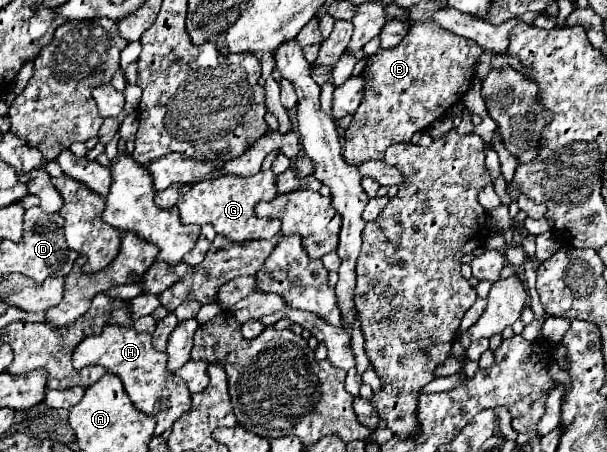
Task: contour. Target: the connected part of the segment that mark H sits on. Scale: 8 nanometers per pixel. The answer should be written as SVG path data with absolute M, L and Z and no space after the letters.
M108 324L98 336L88 336L76 350L74 350L74 368L84 368L84 366L104 366L106 372L114 372L122 384L124 390L128 392L132 404L156 418L156 434L162 434L168 430L184 412L190 410L190 390L182 378L174 376L172 372L166 370L168 354L158 352L152 346L152 336L144 332L136 332L132 326L118 326L118 324Z

